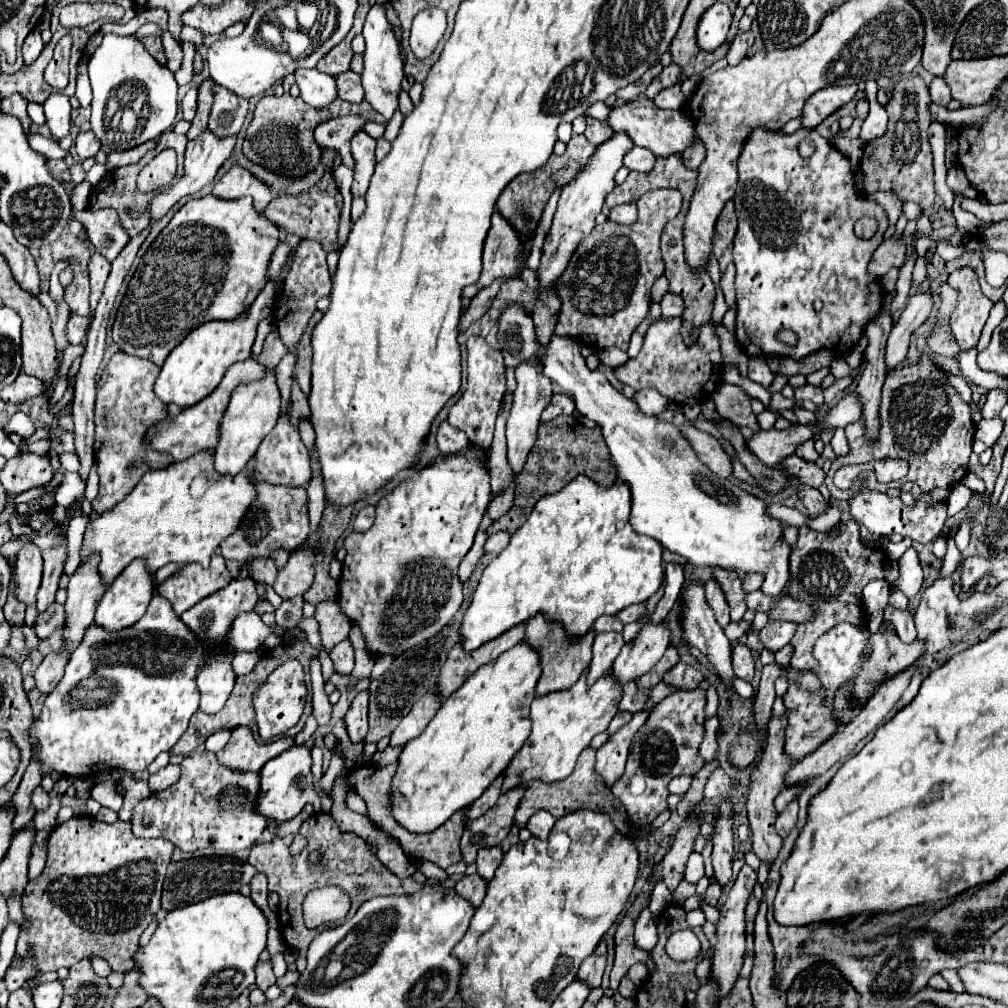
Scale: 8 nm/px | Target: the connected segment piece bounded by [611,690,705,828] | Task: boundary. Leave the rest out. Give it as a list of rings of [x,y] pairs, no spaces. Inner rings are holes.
[[[679,690],[661,700],[649,714],[649,720],[635,734],[627,758],[627,768],[623,776],[611,786],[613,796],[623,802],[631,824],[641,828],[649,826],[667,808],[669,780],[703,766],[697,756],[705,722],[703,706],[705,690]]]

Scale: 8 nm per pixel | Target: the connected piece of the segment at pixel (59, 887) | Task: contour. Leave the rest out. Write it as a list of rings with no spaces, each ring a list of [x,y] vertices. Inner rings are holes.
[[[93,816],[71,818],[63,824],[57,824],[49,836],[47,864],[39,878],[31,880],[23,892],[23,912],[31,918],[31,928],[21,930],[17,940],[17,954],[23,956],[21,968],[9,968],[5,974],[7,992],[17,990],[23,980],[31,980],[35,976],[35,968],[41,972],[57,972],[59,968],[69,968],[83,958],[99,956],[109,962],[113,970],[129,972],[135,966],[135,952],[141,932],[155,918],[161,908],[161,888],[165,878],[165,868],[171,862],[173,854],[171,842],[165,838],[137,838],[131,830],[131,822],[101,822]]]

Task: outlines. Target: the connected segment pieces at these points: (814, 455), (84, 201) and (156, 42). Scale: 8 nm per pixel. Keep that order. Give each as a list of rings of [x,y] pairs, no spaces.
[[[812,439],[803,442],[803,444],[801,444],[800,446],[797,446],[795,454],[809,462],[816,462],[816,460],[820,456],[814,447],[814,441],[812,441]]]
[[[83,181],[74,187],[73,192],[70,196],[72,208],[74,210],[84,210],[89,205],[89,198],[93,187],[87,181]]]
[[[147,36],[147,38],[143,38],[143,44],[159,62],[165,62],[165,50],[163,50],[159,36]]]

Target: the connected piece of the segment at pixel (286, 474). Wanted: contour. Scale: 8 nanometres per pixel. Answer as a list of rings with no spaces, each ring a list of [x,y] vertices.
[[[283,414],[275,428],[263,438],[257,456],[255,456],[255,470],[259,476],[269,484],[281,484],[281,486],[305,486],[311,482],[311,464],[309,464],[309,452],[303,446],[299,432],[289,424],[287,416]]]

